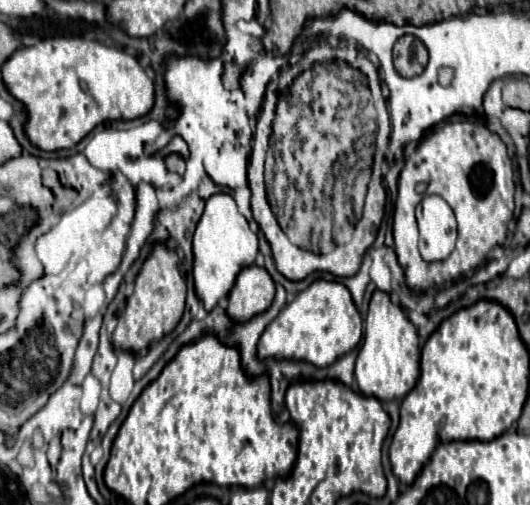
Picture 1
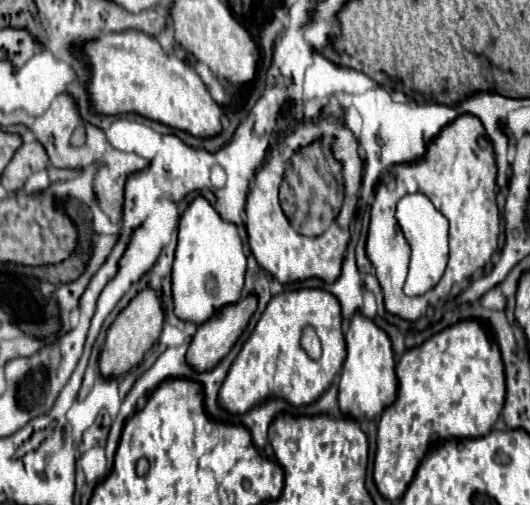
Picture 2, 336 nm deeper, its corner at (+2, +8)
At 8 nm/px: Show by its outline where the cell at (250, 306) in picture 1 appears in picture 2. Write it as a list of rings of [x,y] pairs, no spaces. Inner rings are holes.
[[[248,294],[246,298],[238,300],[236,304],[222,306],[208,322],[200,324],[198,332],[194,334],[194,338],[190,342],[190,348],[188,348],[188,364],[194,366],[198,372],[204,372],[204,370],[210,370],[212,366],[216,366],[220,362],[220,358],[224,358],[230,352],[230,348],[236,344],[236,340],[240,338],[240,334],[248,326],[256,306],[258,306],[258,296]]]

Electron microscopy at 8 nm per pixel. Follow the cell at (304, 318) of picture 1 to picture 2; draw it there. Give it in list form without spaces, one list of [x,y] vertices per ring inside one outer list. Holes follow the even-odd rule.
[[[302,288],[302,290],[292,290],[292,292],[282,292],[270,300],[266,306],[262,318],[258,320],[254,332],[242,346],[238,358],[232,362],[230,372],[220,388],[220,404],[232,412],[232,414],[244,414],[252,406],[264,402],[266,398],[284,398],[286,402],[294,406],[304,406],[314,402],[336,378],[336,374],[342,370],[346,358],[346,340],[342,332],[342,310],[340,302],[336,300],[334,294],[320,290],[320,288]],[[306,326],[312,326],[322,342],[322,356],[320,360],[312,360],[304,348],[300,346],[300,334]]]

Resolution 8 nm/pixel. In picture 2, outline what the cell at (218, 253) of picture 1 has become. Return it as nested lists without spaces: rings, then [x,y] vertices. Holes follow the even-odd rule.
[[[198,196],[182,214],[178,230],[178,246],[172,268],[172,296],[176,316],[194,324],[206,322],[208,318],[212,318],[212,314],[216,314],[216,310],[220,310],[220,306],[240,300],[244,288],[244,274],[246,256],[236,224],[226,222],[204,196]],[[208,276],[216,278],[216,296],[208,294],[204,288],[204,280]]]

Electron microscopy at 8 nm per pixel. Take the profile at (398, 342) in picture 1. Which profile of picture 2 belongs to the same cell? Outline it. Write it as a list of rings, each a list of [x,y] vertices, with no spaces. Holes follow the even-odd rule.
[[[356,312],[350,330],[346,332],[346,350],[348,356],[342,366],[342,376],[338,384],[338,404],[342,414],[360,418],[376,418],[380,416],[394,400],[398,392],[396,382],[396,362],[390,336],[376,326],[372,318],[366,318],[362,312]]]

